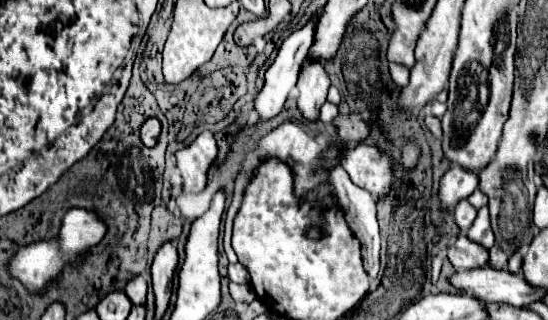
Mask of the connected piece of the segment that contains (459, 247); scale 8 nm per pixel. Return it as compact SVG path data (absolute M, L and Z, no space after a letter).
M459 235L455 243L447 247L447 257L457 271L465 271L473 267L483 267L489 259L489 253L481 245L469 241L465 235Z

